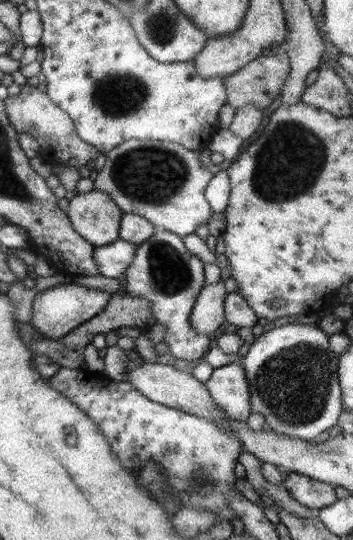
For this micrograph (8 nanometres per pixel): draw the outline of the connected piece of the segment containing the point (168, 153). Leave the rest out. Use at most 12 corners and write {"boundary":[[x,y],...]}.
{"boundary":[[128,140],[94,189],[158,232],[206,223],[198,152]]}

